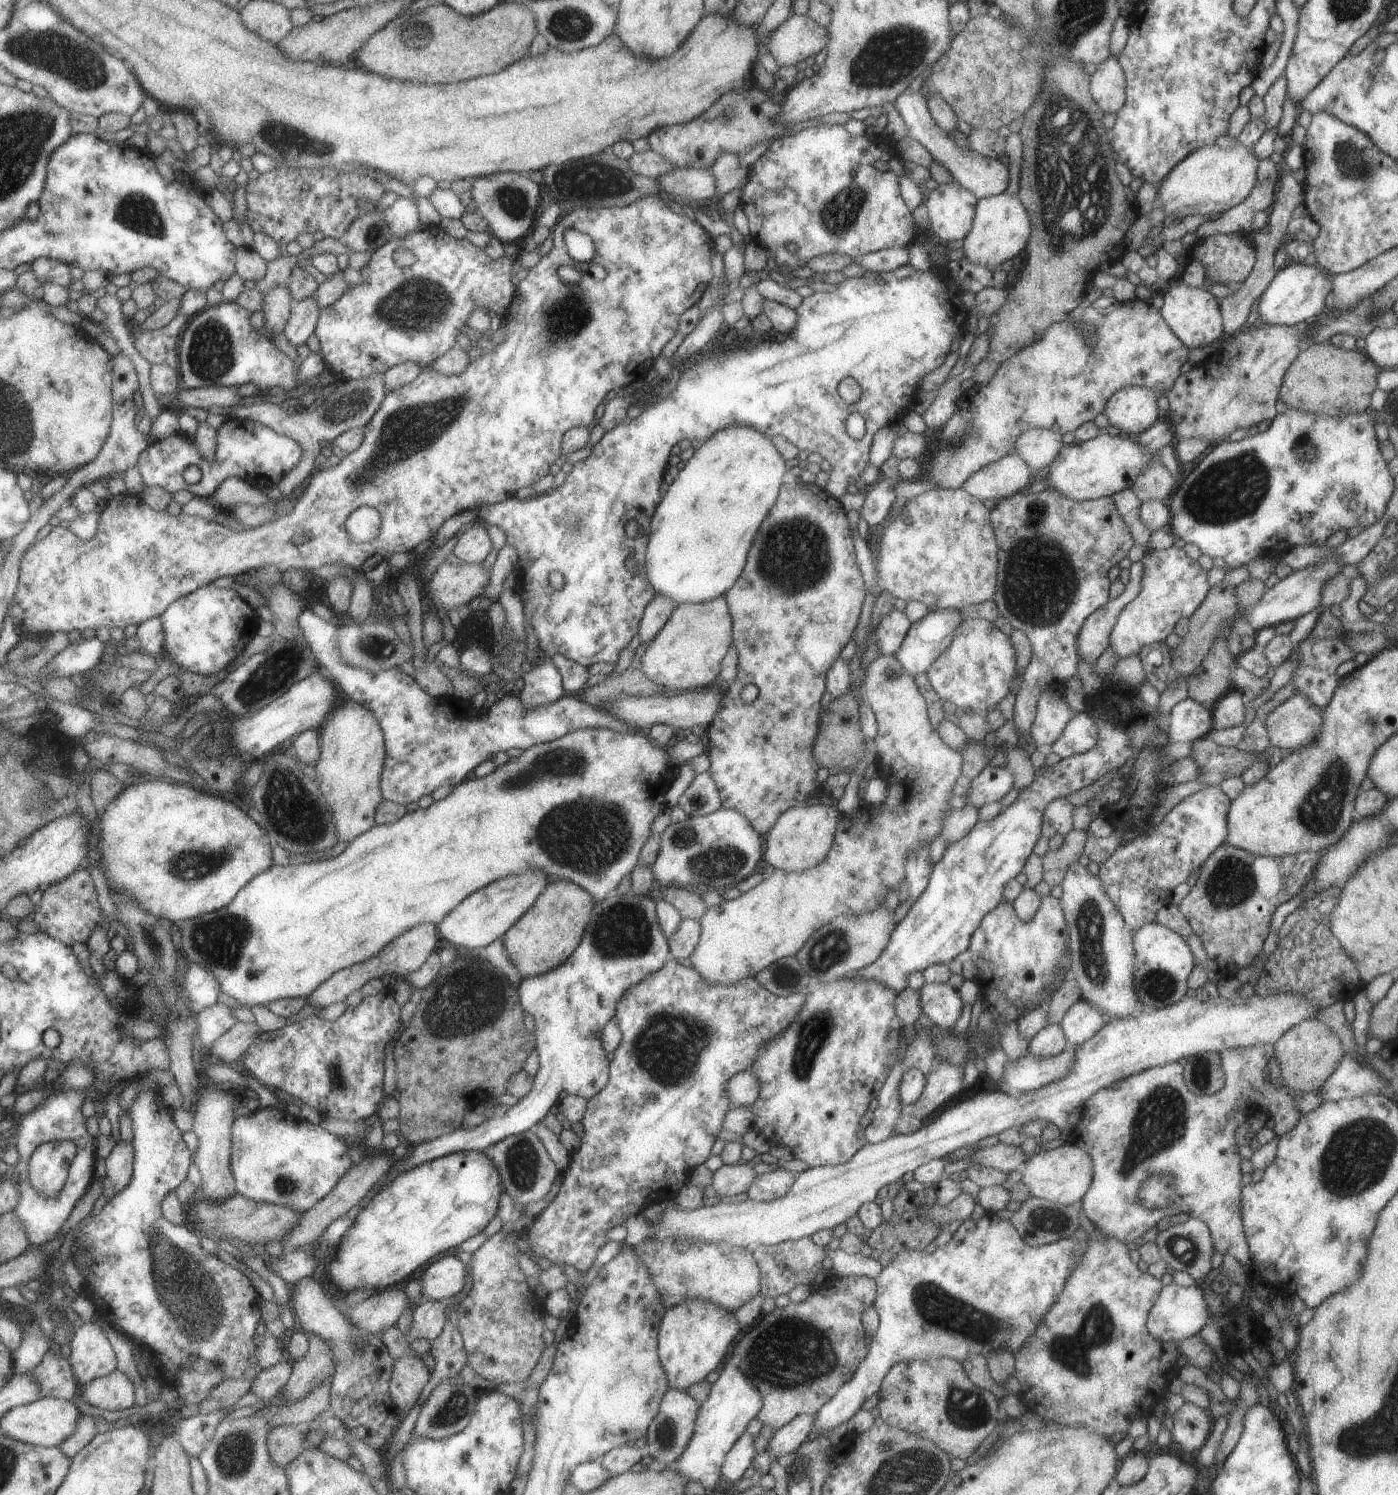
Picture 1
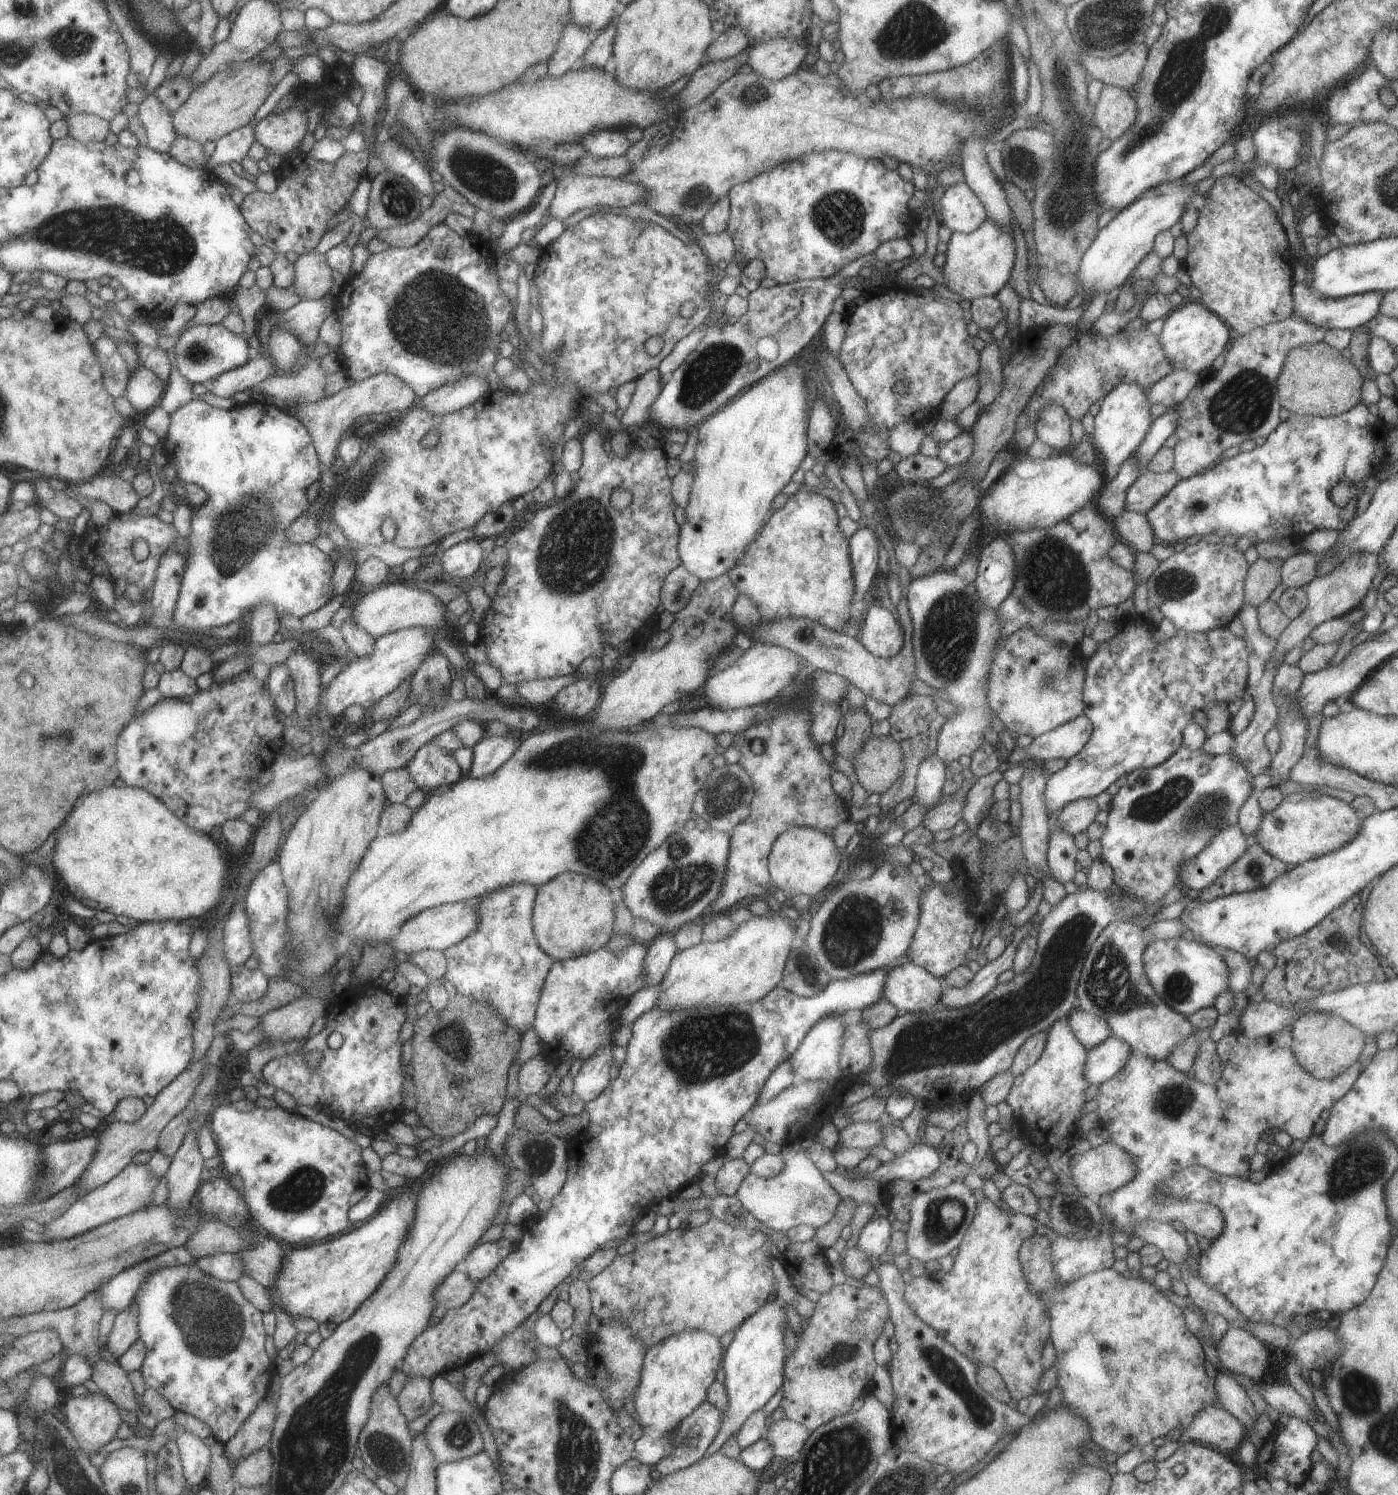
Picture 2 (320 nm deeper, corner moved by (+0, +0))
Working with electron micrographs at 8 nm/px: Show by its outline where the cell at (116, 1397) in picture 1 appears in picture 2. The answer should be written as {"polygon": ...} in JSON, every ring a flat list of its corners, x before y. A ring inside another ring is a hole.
{"polygon":[[101,1394,72,1396,65,1403,65,1412,65,1423,87,1454,99,1452,105,1444,113,1442,123,1424,117,1405]]}

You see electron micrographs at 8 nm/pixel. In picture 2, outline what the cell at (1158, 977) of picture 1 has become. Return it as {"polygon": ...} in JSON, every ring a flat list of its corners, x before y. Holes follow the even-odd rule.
{"polygon":[[1183,937,1165,941,1153,940,1142,954,1147,980,1166,1005,1178,1013,1191,1013,1213,1007,1215,997,1228,988,1228,968,1220,954,1203,942,1185,940]]}

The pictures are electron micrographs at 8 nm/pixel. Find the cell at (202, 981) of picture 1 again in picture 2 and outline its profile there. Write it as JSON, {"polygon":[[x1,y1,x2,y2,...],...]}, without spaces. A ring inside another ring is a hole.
{"polygon":[[243,899,235,906,225,927,225,954,231,968,245,964,254,953,252,920,247,906,243,904]]}

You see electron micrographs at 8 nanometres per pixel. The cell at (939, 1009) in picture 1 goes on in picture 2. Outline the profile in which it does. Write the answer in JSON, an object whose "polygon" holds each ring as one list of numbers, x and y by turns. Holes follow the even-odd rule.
{"polygon":[[899,961,885,975,882,996,896,1009,903,1008,910,1013,928,1012,937,1007,943,983,911,961]]}

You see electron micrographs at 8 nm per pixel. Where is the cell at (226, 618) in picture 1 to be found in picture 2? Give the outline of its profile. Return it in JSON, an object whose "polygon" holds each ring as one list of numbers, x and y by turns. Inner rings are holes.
{"polygon":[[256,398,244,404,236,404,229,409,219,409,207,404,205,400,194,400,177,410,172,415,172,425,169,436,165,440,168,462,175,461,178,468,179,482,195,483,202,486,208,497,204,505,194,507,191,534,186,538,189,545,187,568,184,574,182,589,177,603,174,620,178,626,187,628,190,632,194,628,208,629,213,626,227,626,247,617,259,603,271,604,279,615,291,614,302,619,307,614,321,608,332,596,331,574,333,562,315,545,308,543,295,544,287,536,287,529,307,510,307,486,315,480,320,480,320,464,312,438,307,427,285,408,277,406,273,400]]}

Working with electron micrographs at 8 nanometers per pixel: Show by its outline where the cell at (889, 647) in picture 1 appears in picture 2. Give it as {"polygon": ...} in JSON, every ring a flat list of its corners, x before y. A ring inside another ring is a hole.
{"polygon":[[872,602,868,607,858,636,865,650,876,657,894,657,903,646,903,633,898,615,877,602]]}

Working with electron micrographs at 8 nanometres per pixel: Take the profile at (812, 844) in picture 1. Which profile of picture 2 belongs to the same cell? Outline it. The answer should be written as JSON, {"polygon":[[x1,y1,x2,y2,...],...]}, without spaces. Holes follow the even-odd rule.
{"polygon":[[790,827,785,829,771,845,768,854,768,871,773,889,779,888,787,897,806,894,812,897,823,888,829,887,841,862,840,850,835,847,831,836,811,827]]}

